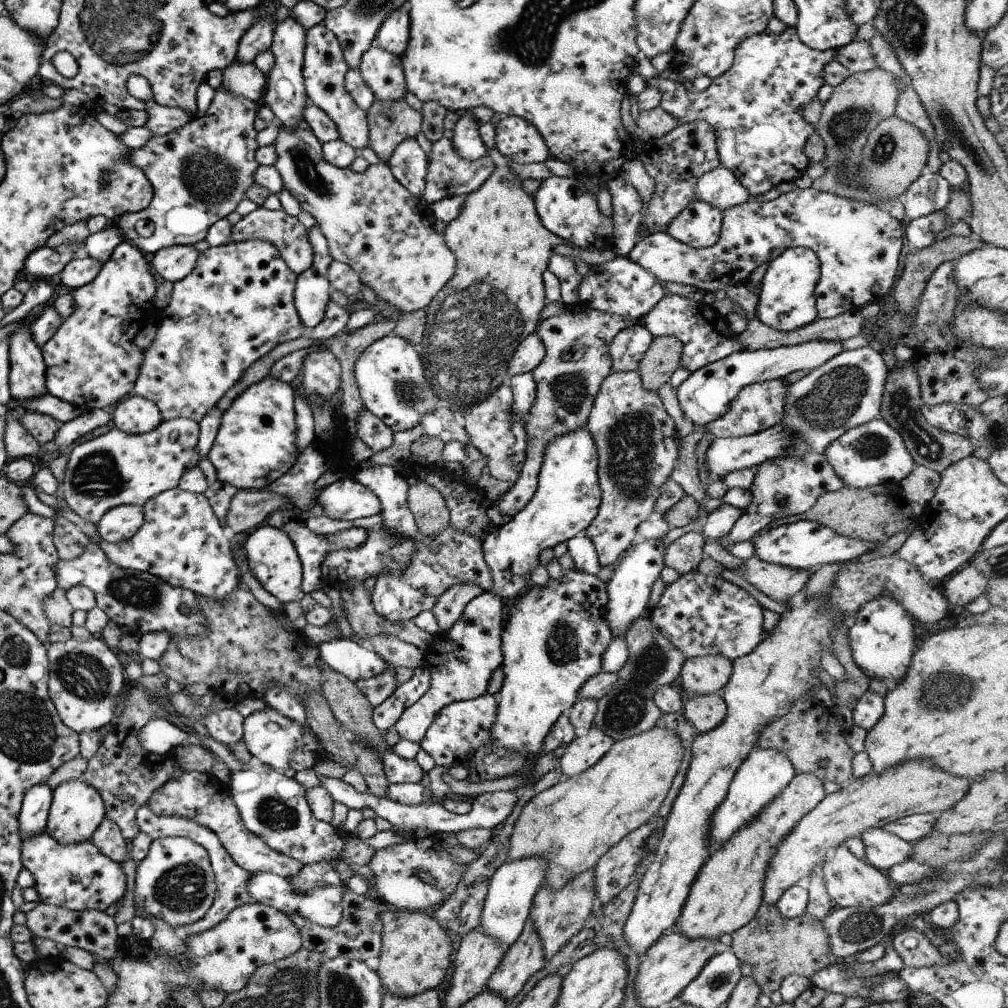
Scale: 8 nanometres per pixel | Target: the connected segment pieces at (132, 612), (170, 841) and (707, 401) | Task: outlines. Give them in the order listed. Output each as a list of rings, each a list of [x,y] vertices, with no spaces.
[[[90,543],[84,554],[71,561],[60,559],[55,564],[57,586],[67,591],[76,585],[84,585],[94,591],[97,606],[100,607],[108,616],[109,620],[115,622],[122,630],[122,634],[141,636],[144,633],[157,633],[158,631],[167,632],[169,637],[176,635],[196,636],[200,632],[204,633],[207,627],[205,616],[199,609],[197,596],[191,590],[169,585],[156,575],[142,573],[134,569],[125,569],[115,565],[108,560],[104,551],[96,544]]]
[[[188,837],[154,839],[148,854],[136,868],[135,906],[171,927],[191,925],[212,906],[216,889],[209,854],[201,844]]]
[[[812,339],[797,345],[786,345],[773,349],[735,351],[726,358],[692,371],[688,378],[677,386],[679,407],[685,417],[690,418],[694,425],[705,426],[728,410],[732,399],[744,386],[770,379],[784,379],[795,370],[818,369],[819,366],[842,351],[841,341],[827,341],[826,339]]]

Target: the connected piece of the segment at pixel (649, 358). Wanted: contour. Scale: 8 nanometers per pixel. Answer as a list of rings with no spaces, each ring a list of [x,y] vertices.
[[[675,336],[654,337],[639,364],[644,388],[658,391],[681,365],[683,344]]]

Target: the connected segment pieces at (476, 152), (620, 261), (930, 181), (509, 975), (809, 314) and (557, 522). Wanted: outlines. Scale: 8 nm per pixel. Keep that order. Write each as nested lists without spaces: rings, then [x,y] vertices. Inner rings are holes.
[[[459,112],[460,118],[453,129],[451,138],[456,152],[466,160],[478,160],[488,154],[483,140],[480,138],[480,122],[468,112]]]
[[[617,255],[612,260],[591,266],[591,272],[583,277],[578,288],[582,305],[592,307],[600,312],[617,314],[627,320],[627,324],[637,324],[667,294],[664,283],[660,282],[645,268],[636,264],[630,257]]]
[[[923,172],[903,194],[906,217],[920,219],[942,210],[950,200],[951,189],[939,172]]]
[[[528,918],[522,934],[506,948],[500,964],[488,979],[488,989],[509,1001],[509,998],[529,987],[533,974],[536,974],[546,961],[543,942],[533,920]]]
[[[790,247],[770,262],[758,288],[755,316],[779,331],[793,331],[817,319],[815,288],[820,276],[820,261],[812,250]]]
[[[586,426],[555,438],[547,446],[539,472],[539,483],[532,498],[518,514],[513,516],[508,524],[503,526],[492,524],[482,541],[484,560],[488,563],[493,576],[493,587],[490,591],[497,597],[501,599],[503,597],[514,598],[515,600],[520,598],[526,593],[530,571],[540,564],[539,554],[542,550],[552,549],[560,542],[569,541],[572,537],[580,534],[596,518],[601,503],[598,465],[598,449]]]

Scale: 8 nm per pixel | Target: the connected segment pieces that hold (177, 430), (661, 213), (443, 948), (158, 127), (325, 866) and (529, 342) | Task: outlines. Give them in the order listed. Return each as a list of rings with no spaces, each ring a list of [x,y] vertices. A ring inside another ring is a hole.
[[[178,417],[162,421],[153,431],[141,435],[129,435],[117,428],[103,436],[78,444],[69,455],[69,461],[62,478],[60,490],[67,505],[85,521],[94,525],[110,509],[120,505],[145,504],[161,492],[179,486],[179,480],[186,471],[199,464],[199,423],[191,418]]]
[[[703,120],[679,124],[660,138],[645,137],[635,153],[655,182],[655,191],[644,210],[644,225],[650,234],[667,230],[669,222],[695,200],[697,182],[704,173],[721,166],[715,130]]]
[[[382,908],[381,951],[379,974],[384,992],[411,997],[428,989],[440,987],[446,970],[453,964],[450,934],[431,912],[412,912]]]
[[[155,101],[148,104],[148,120],[145,125],[153,135],[160,136],[178,130],[191,121],[194,116],[185,110],[165,107]]]
[[[342,857],[334,860],[313,862],[311,865],[304,865],[296,874],[288,877],[293,890],[296,893],[306,894],[312,892],[316,886],[324,888],[325,886],[340,886],[343,884],[339,873],[334,866]]]
[[[538,333],[528,334],[509,360],[508,379],[522,373],[531,373],[542,362],[544,355],[545,346]]]

